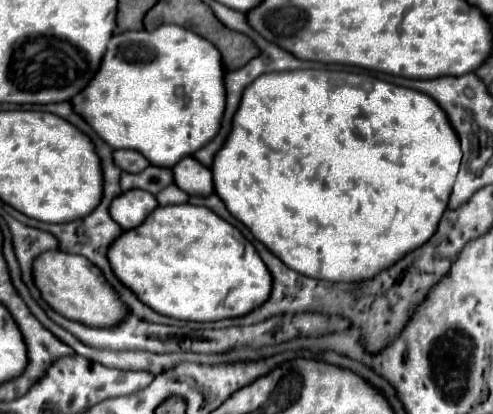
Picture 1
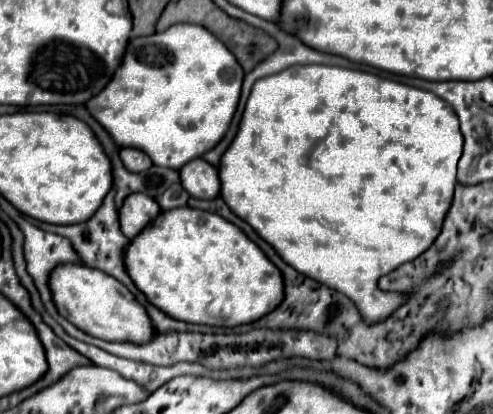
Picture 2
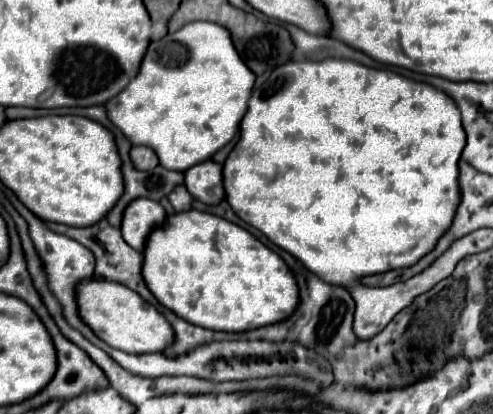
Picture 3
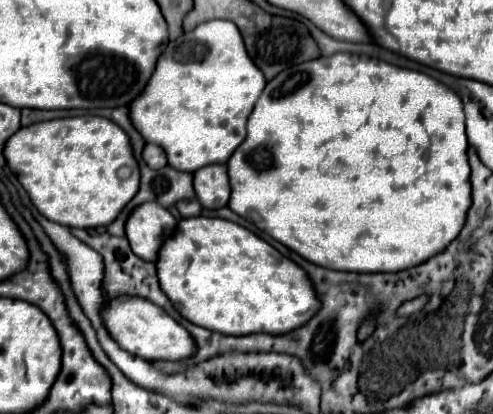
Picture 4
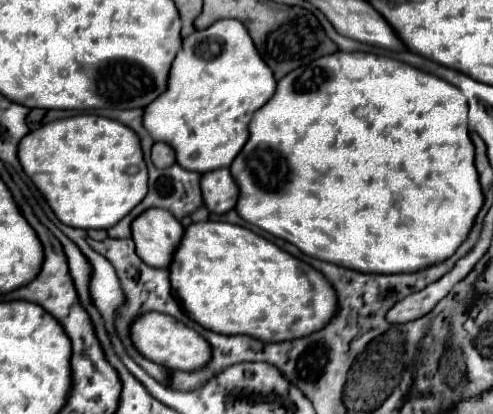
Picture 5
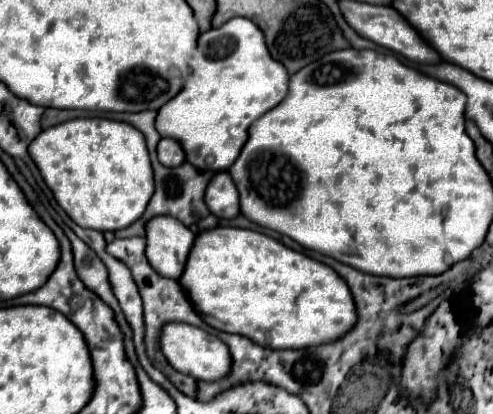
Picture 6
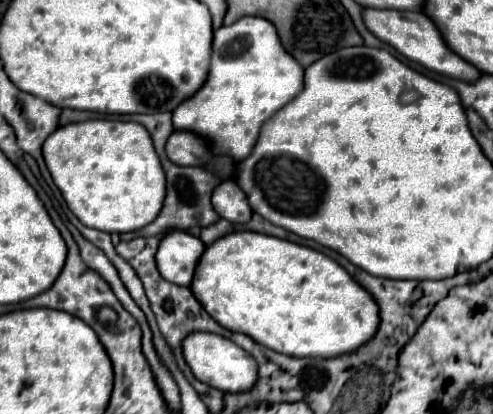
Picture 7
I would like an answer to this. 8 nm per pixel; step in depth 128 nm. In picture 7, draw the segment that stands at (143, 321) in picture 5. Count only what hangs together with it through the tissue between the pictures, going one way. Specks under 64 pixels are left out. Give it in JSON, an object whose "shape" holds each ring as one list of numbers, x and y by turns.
{"shape":[[196,332,196,334,188,336,188,340,184,340,184,358,198,380,202,380,204,384,208,384,212,388,228,392,228,394,250,392,260,380,256,360,248,352,244,352,238,344,234,344,232,340,218,336,218,334]]}

